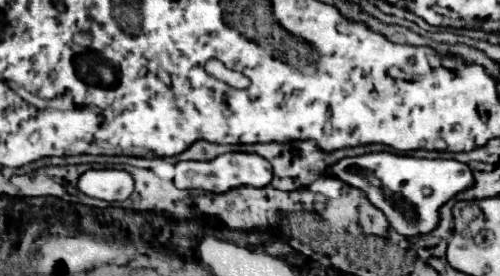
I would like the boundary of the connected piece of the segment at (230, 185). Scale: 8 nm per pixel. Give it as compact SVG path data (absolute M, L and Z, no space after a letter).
M230 152L210 160L210 166L190 166L178 168L174 184L180 190L206 190L212 194L224 194L226 190L234 190L238 186L252 186L262 188L268 186L272 180L272 166L258 154L244 154L244 152Z

